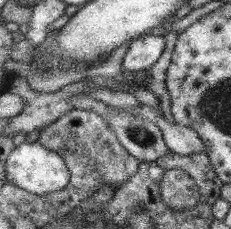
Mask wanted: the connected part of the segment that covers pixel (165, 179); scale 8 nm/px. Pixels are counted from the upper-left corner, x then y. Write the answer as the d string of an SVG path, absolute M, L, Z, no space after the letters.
M180 168L166 170L162 174L159 186L160 197L170 210L173 208L178 211L186 211L186 209L198 205L200 191L198 191L193 178L190 178L188 173Z

